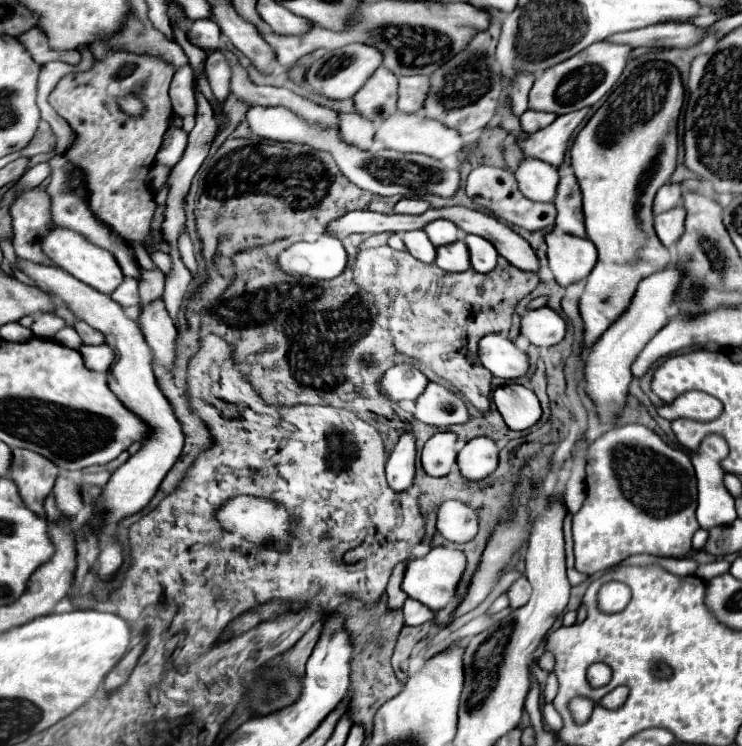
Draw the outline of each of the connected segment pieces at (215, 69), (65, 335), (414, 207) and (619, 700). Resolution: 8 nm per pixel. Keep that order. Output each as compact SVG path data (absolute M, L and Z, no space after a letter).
M216 51L210 55L210 59L206 61L206 77L216 99L222 103L230 93L230 77L232 77L232 69L230 63L226 61L224 51Z
M72 327L60 329L54 339L56 339L58 343L62 343L62 345L66 345L66 347L74 347L74 349L78 349L78 347L82 345L82 339L78 337L78 333L76 333Z
M402 199L396 207L394 213L408 213L408 215L420 215L430 209L430 203L424 199Z
M620 686L608 693L602 698L600 704L607 709L617 709L623 705L629 695L629 689L626 686Z

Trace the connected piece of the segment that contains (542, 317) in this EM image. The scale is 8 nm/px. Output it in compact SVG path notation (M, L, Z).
M548 305L522 315L522 333L536 347L552 347L566 335L566 321Z

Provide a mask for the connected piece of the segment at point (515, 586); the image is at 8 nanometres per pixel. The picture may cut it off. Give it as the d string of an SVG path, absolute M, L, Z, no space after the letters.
M518 577L518 579L510 585L510 589L506 591L508 601L510 601L510 609L518 609L518 607L526 605L528 599L530 599L530 593L532 593L532 589L530 589L528 579L526 579L526 577Z

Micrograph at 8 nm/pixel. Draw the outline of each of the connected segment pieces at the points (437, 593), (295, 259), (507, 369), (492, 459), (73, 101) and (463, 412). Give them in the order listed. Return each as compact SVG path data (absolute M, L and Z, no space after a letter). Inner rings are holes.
M432 547L428 551L428 555L424 555L420 559L410 559L406 563L406 571L404 571L404 579L402 579L400 587L410 599L416 599L416 601L424 603L426 607L430 607L432 611L438 611L454 597L456 585L462 577L464 567L466 567L466 557L462 551L458 551L454 547Z
M322 235L314 243L296 243L278 257L278 267L282 271L314 281L338 277L346 263L346 249L334 235Z
M488 333L482 337L478 357L494 377L516 379L528 371L528 355L520 351L504 333Z
M490 437L468 441L458 453L458 469L470 481L488 477L498 467L498 445Z
M118 51L108 53L102 63L96 61L86 73L64 77L50 95L52 107L76 133L70 153L64 153L64 157L84 173L86 189L90 193L88 207L92 215L118 233L124 241L142 245L148 255L158 251L148 245L156 201L152 189L148 187L150 169L140 169L154 165L154 157L170 125L172 107L168 87L172 75L174 67L170 69L170 65L160 59ZM120 93L140 95L142 103L146 105L146 113L138 117L124 115L118 109Z
M428 383L416 399L414 417L434 427L450 427L470 419L462 397L440 383Z

